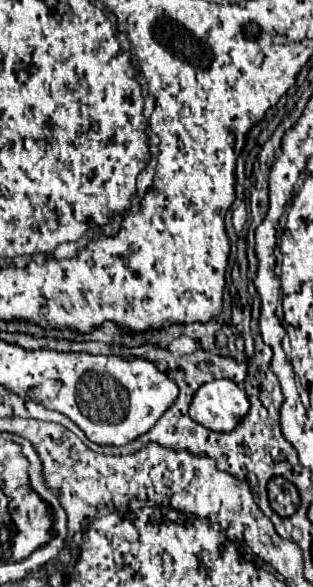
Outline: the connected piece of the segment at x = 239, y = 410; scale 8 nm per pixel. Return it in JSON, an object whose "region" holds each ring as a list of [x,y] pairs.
{"region":[[[220,378],[202,384],[190,404],[190,418],[214,432],[230,432],[246,416],[250,402],[232,380]]]}

